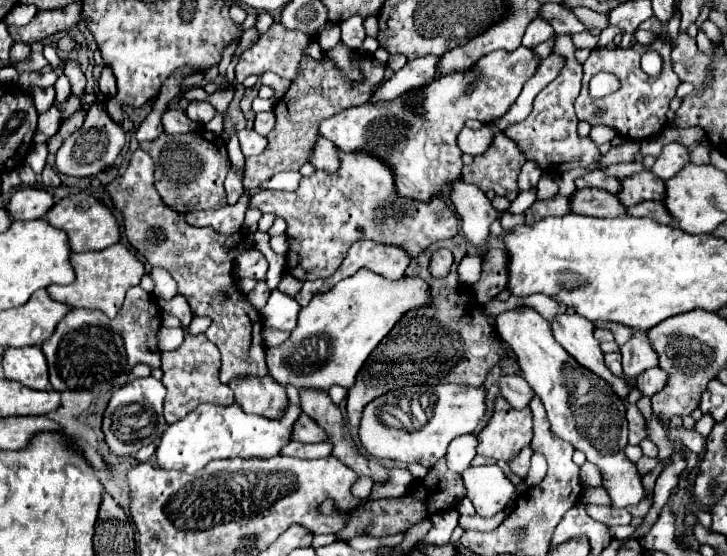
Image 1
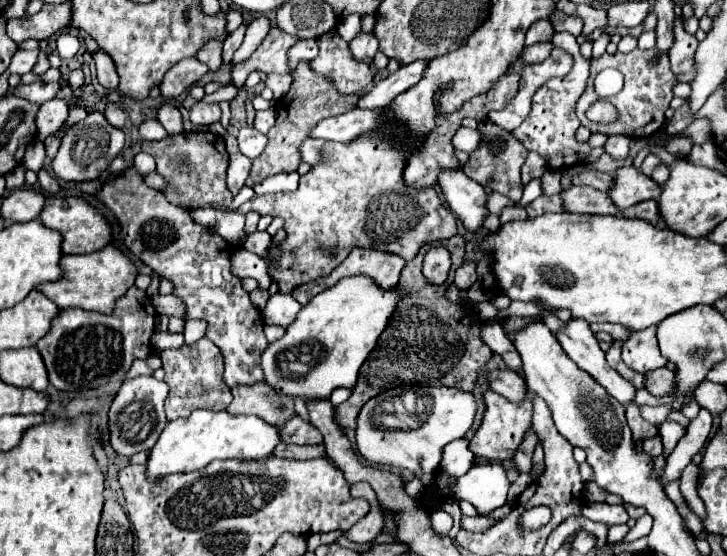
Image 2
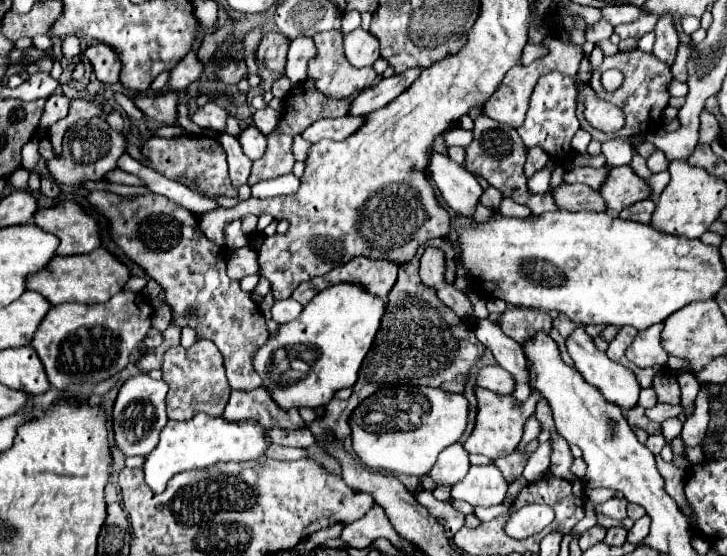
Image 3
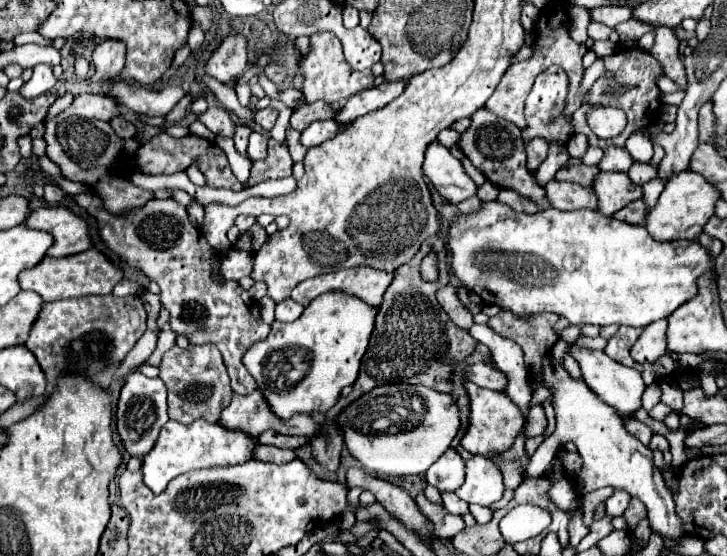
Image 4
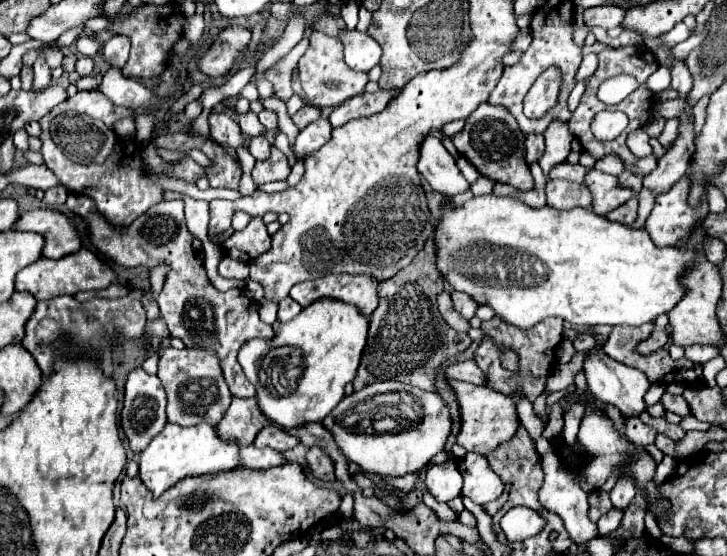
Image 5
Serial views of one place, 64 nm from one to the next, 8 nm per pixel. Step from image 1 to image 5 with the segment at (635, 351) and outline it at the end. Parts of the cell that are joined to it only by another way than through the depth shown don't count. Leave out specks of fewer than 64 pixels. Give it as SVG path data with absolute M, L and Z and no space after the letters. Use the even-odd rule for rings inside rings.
M664 314L664 316L658 316L654 324L656 324L656 326L654 326L654 332L652 332L646 340L642 340L642 342L636 346L638 354L642 354L642 356L650 356L650 354L658 352L658 350L664 348L666 342L668 342L668 334L666 334L668 316L666 316L666 314Z

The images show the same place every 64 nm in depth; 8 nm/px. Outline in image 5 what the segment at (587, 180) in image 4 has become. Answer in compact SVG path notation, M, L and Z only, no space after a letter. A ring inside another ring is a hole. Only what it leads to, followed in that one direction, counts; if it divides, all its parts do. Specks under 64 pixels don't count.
M564 162L564 164L558 164L556 168L552 168L550 178L564 178L564 180L572 180L572 182L582 184L588 172L590 172L590 170L588 170L588 168L584 168L584 166L580 166L580 164Z

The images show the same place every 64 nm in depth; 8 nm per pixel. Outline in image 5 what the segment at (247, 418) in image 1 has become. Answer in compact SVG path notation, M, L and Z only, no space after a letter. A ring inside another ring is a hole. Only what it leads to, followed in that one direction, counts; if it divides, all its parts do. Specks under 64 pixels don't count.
M168 422L164 430L150 442L150 446L144 452L140 452L138 464L140 478L146 484L146 488L154 496L160 496L164 490L176 484L176 480L182 480L186 476L200 476L236 468L240 464L240 444L236 440L222 440L216 428L204 422L192 428Z

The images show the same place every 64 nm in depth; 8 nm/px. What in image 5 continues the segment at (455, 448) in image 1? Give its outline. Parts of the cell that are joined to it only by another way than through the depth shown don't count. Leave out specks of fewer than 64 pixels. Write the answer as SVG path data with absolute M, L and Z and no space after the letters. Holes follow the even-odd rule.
M448 452L448 462L440 466L430 466L426 470L426 486L434 494L438 502L448 502L460 494L462 488L462 474L458 470L456 458Z

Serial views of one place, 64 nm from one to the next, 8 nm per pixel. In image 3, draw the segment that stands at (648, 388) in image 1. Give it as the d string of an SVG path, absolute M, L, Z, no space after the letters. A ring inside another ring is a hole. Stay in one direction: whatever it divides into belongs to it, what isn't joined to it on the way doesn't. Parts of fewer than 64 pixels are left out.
M660 370L654 374L652 388L658 394L658 402L666 404L680 404L680 386L676 374L670 370Z

